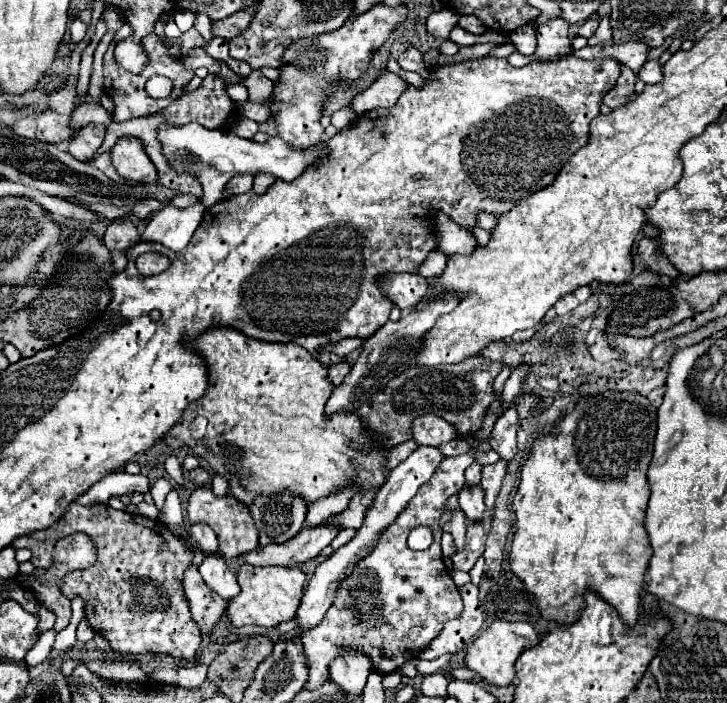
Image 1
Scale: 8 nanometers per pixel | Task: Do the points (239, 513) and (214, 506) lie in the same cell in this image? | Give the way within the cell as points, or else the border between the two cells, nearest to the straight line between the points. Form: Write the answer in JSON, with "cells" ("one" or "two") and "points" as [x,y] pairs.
{"cells":"one","points":[[226,513]]}

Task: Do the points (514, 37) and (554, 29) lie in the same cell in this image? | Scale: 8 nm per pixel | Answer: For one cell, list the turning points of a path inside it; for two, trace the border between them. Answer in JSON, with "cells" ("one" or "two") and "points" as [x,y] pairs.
{"cells":"two","points":[[533,23],[533,26],[535,27],[535,34],[538,40],[534,54]]}

